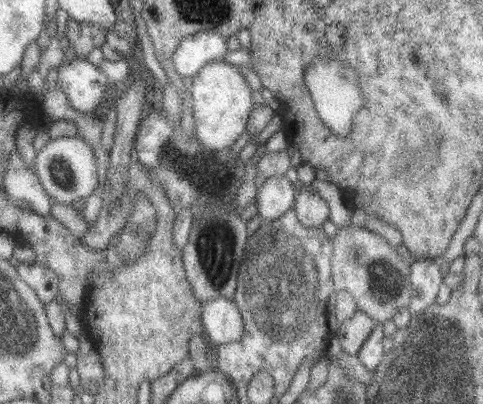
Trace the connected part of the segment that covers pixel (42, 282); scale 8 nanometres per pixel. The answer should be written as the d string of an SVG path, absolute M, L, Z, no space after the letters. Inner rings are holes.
M20 263L16 273L21 281L35 293L41 304L45 305L55 299L58 280L51 269L38 264Z

